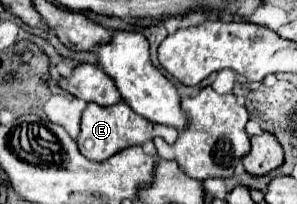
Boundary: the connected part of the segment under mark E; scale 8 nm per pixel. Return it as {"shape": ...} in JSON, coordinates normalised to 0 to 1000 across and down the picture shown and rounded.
{"shape":[[[394,500],[380,520],[327,520],[327,510],[293,510],[293,529],[279,539],[279,578],[273,578],[273,647],[259,667],[259,716],[266,745],[320,794],[360,784],[380,755],[394,755],[401,735],[421,735],[434,716],[475,716],[495,686],[515,676],[549,676],[562,706],[582,706],[596,686],[596,637],[576,618],[542,618],[542,608],[515,608],[495,598],[488,578],[475,578],[468,559],[455,559],[421,500]]]}

